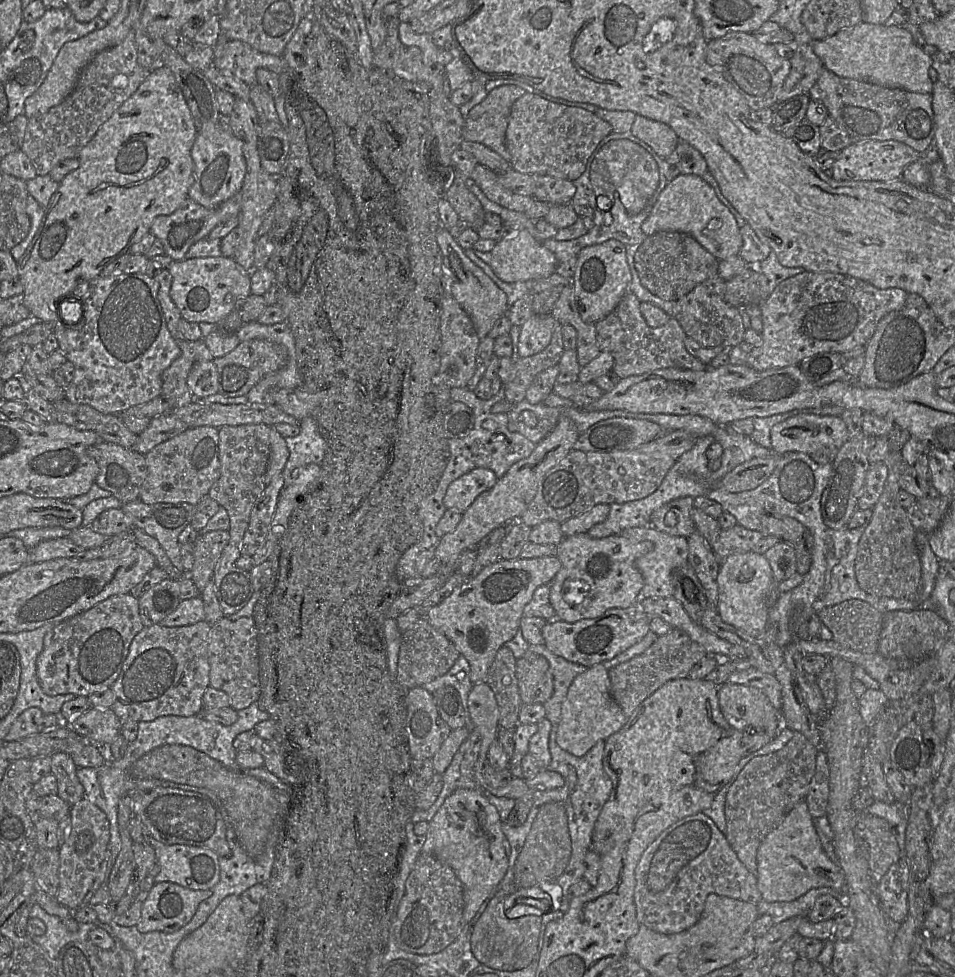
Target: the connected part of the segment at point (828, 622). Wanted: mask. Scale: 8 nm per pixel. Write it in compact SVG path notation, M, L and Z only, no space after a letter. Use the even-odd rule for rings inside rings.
M850 599L836 605L822 608L817 612L822 624L832 633L832 639L843 647L872 654L878 651L884 614L867 602Z

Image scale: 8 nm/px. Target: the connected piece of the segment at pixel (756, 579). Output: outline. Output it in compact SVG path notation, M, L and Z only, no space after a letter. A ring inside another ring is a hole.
M750 551L728 556L721 562L717 577L717 611L721 619L750 636L763 636L767 629L769 588L773 581L772 569L763 554Z

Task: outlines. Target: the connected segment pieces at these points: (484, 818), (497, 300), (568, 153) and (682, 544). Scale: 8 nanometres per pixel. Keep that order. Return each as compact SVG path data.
M479 787L457 789L429 822L425 836L422 853L437 857L450 866L460 879L464 894L464 919L466 923L470 922L496 893L509 866L509 856L503 845L506 837L497 808Z
M440 228L437 243L443 256L445 273L452 279L451 294L472 319L480 339L488 336L495 322L506 315L508 310L505 292L475 265L465 254L465 250L458 244L452 233Z
M525 93L513 104L506 130L511 167L523 174L539 174L575 181L599 143L612 133L611 125L594 113L550 102Z
M651 525L625 529L619 536L634 542L650 541L653 543L653 549L635 561L635 566L644 579L640 600L653 597L673 597L673 570L688 563L689 546L687 538L669 535L658 531Z

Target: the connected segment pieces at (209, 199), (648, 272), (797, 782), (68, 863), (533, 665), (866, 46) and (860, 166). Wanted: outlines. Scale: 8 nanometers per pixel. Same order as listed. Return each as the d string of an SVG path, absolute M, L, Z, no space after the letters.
M221 116L220 125L205 127L198 132L191 157L194 162L195 182L188 197L206 208L216 208L242 189L247 172L247 164L242 150L242 142L236 138Z
M661 231L648 236L638 248L634 265L641 284L665 301L678 301L700 283L718 277L719 260L689 234Z
M795 731L794 737L782 749L750 760L728 790L725 802L725 837L739 860L756 877L758 849L765 837L783 822L794 806L807 797L816 770L817 753L817 748L801 732Z
M87 798L71 806L69 817L70 833L65 840L62 840L58 848L59 887L55 898L63 906L75 911L83 905L85 896L99 874L110 839L110 829L106 814Z
M527 651L522 658L516 660L516 677L523 704L543 704L553 694L553 674L547 659L542 655Z
M860 22L853 27L844 28L826 39L814 41L813 50L821 59L824 67L840 77L856 79L909 92L932 94L934 82L929 76L932 58L916 44L912 34L900 26L885 26L884 24Z
M897 140L861 141L841 150L839 158L833 163L829 172L836 181L893 181L901 179L904 170L920 155L921 153Z

